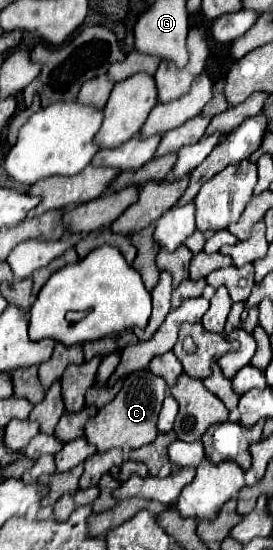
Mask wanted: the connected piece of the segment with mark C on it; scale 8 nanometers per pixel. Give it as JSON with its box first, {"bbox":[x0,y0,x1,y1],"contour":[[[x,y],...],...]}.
{"bbox":[85,368,167,452],"contour":[[[149,368],[131,372],[119,394],[103,406],[87,424],[85,424],[85,436],[91,444],[97,446],[99,452],[109,448],[141,448],[157,438],[157,414],[161,410],[161,404],[167,394],[167,384],[163,378],[151,374]]]}

